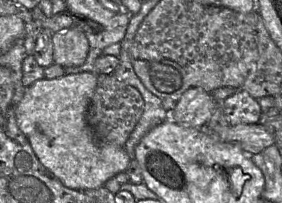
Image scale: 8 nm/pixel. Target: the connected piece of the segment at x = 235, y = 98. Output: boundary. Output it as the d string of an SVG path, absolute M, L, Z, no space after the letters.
M239 89L224 99L221 104L230 126L259 123L261 107L247 92Z

